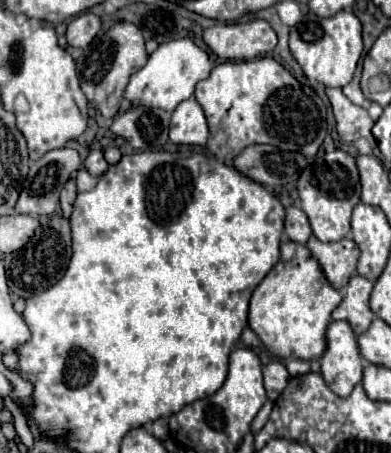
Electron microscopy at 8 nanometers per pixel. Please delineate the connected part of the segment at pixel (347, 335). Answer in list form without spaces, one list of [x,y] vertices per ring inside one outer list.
[[[346,320],[332,322],[326,332],[326,342],[328,348],[322,356],[320,372],[326,386],[334,394],[346,398],[350,396],[352,388],[362,380],[364,370],[356,334]]]

